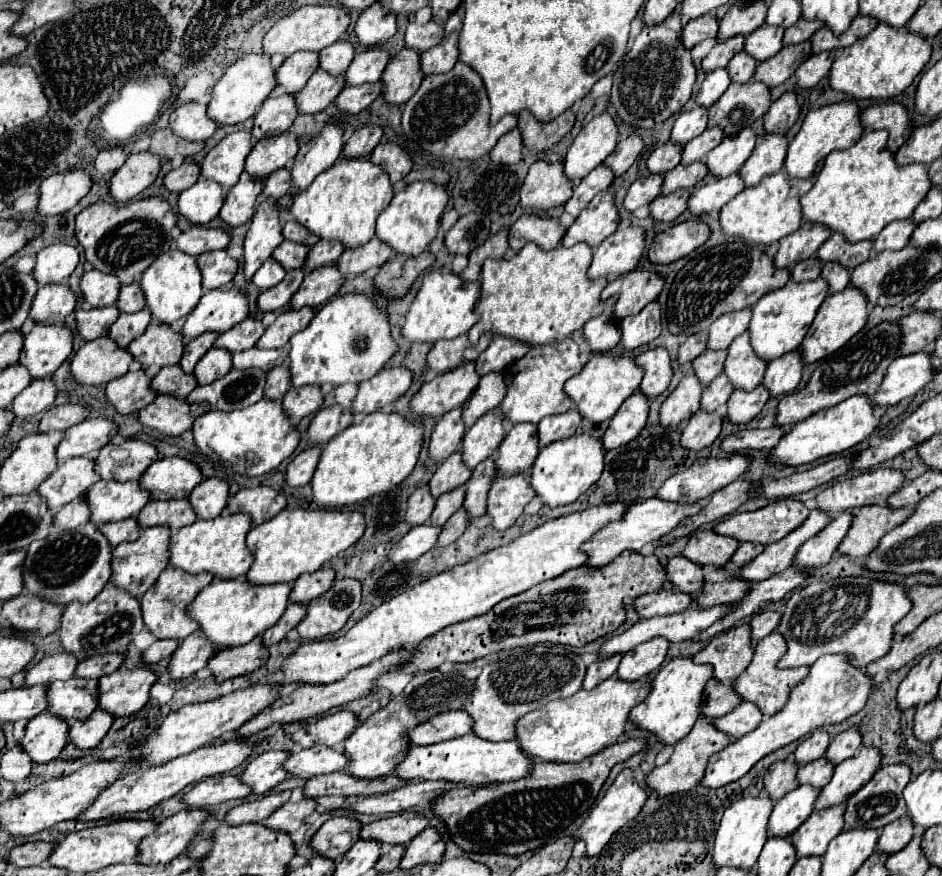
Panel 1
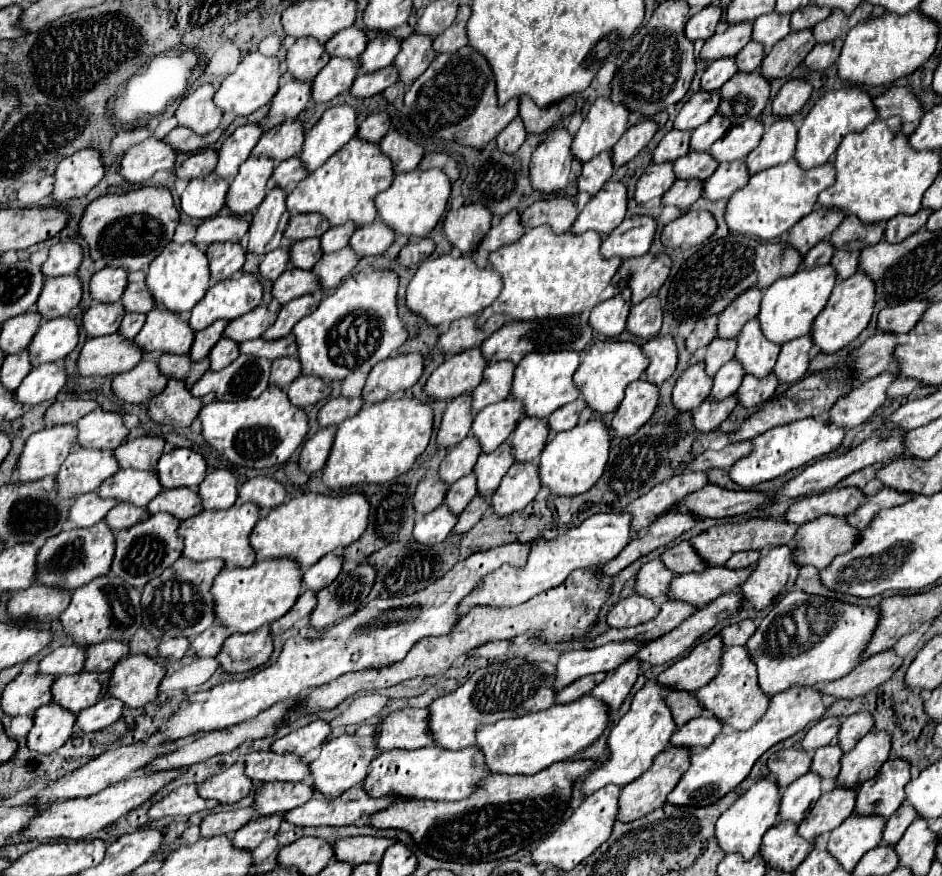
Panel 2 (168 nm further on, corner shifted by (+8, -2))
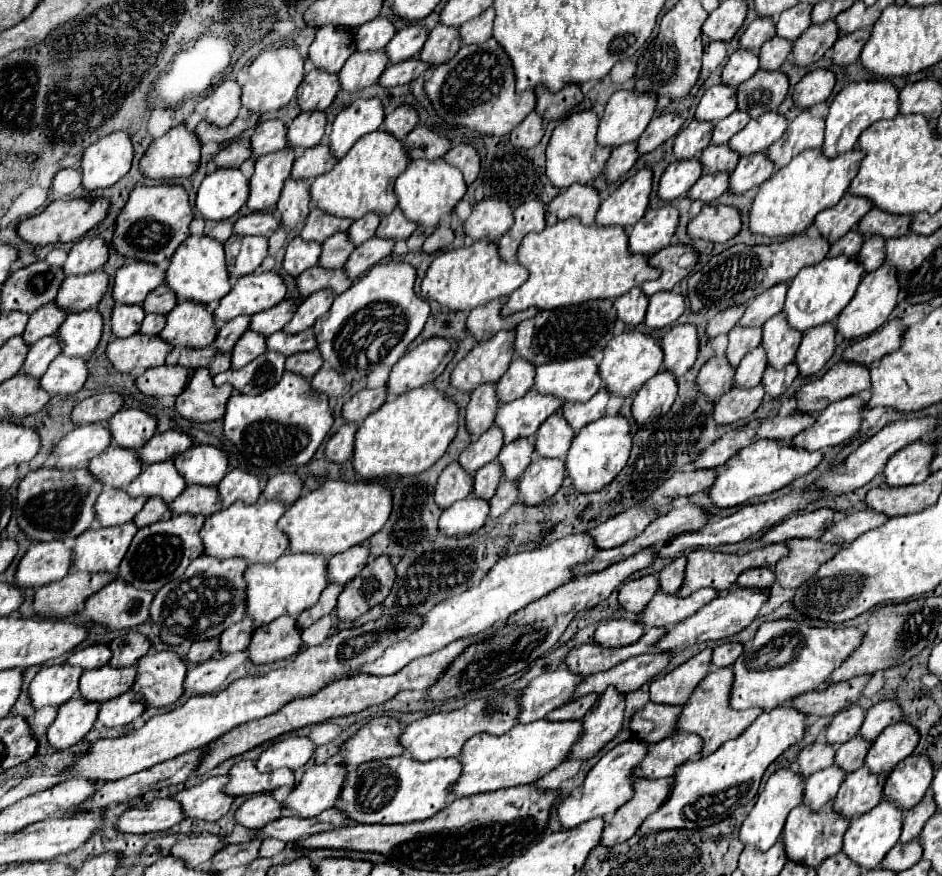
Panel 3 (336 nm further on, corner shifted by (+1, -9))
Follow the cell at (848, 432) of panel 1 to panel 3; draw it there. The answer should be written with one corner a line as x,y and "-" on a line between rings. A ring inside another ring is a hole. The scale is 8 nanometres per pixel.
759,440
747,448
741,448
719,468
717,478
709,488
709,498
715,508
735,508
755,496
765,496
789,486
795,478
811,472
819,462
821,452
799,452
797,448
783,446
775,440

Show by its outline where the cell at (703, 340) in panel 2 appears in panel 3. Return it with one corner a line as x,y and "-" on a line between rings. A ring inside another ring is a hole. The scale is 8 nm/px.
739,304
739,306
731,306
731,308
721,310
715,318
709,320
709,324
707,324
707,336
715,338
719,334
727,334
741,320
745,308
747,308
747,304

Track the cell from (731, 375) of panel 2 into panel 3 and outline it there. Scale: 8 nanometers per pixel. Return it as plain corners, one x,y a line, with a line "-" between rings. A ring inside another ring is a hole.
757,346
737,366
735,386
739,386
739,388
753,388
755,384
761,382
765,368
767,368
767,354
765,354
763,346

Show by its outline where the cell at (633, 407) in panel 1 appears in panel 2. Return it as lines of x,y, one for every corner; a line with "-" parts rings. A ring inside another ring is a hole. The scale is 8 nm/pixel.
638,379
626,389
626,397
618,405
614,419
612,419
612,433
616,437
630,437
636,433
654,413
658,403
658,387

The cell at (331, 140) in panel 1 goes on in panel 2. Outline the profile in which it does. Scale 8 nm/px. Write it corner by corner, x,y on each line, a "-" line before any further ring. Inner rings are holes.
350,105
328,109
306,135
300,161
308,173
322,167
342,145
356,135
356,111

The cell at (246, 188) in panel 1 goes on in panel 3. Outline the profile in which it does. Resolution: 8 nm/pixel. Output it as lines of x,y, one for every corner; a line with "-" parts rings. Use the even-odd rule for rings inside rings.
283,148
271,154
263,154
255,160
255,172
251,176
251,190
249,190
249,210
267,210
277,204
281,196
283,182
291,174
291,166
295,160
293,148

